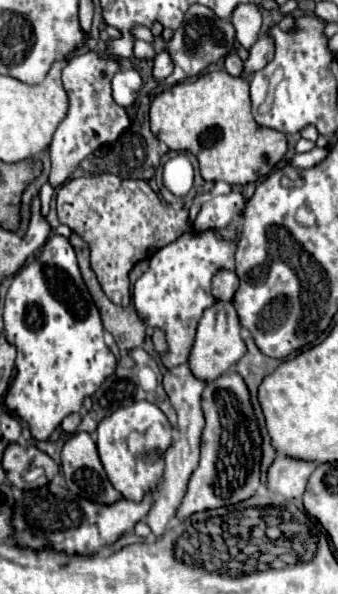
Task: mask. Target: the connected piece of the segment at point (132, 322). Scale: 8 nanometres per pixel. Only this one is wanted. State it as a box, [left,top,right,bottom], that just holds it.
[68,234,146,350]

